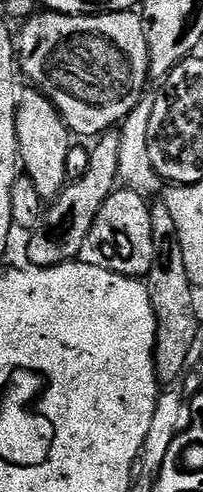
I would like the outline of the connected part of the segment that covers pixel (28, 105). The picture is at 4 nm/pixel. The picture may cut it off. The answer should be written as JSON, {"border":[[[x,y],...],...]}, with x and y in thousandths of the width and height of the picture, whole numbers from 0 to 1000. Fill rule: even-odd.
{"border":[[[172,179],[103,187],[79,215],[79,272],[99,293],[99,325],[128,358],[158,366],[187,396],[227,404],[296,398],[315,378],[340,374],[325,323],[365,297],[365,278],[276,211]]]}

